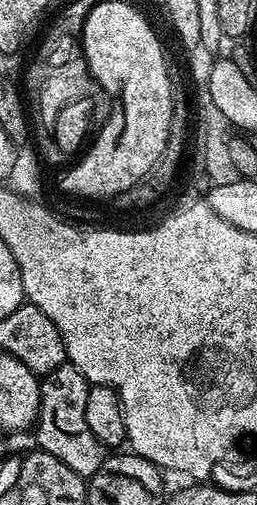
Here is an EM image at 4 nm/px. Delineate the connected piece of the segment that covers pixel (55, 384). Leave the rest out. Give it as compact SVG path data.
M67 360L59 368L40 379L41 407L37 413L35 431L37 430L36 445L43 452L55 456L55 460L63 460L71 472L75 472L83 479L90 479L99 472L107 457L106 447L101 445L95 436L91 436L91 428L87 428L87 392L88 382Z

